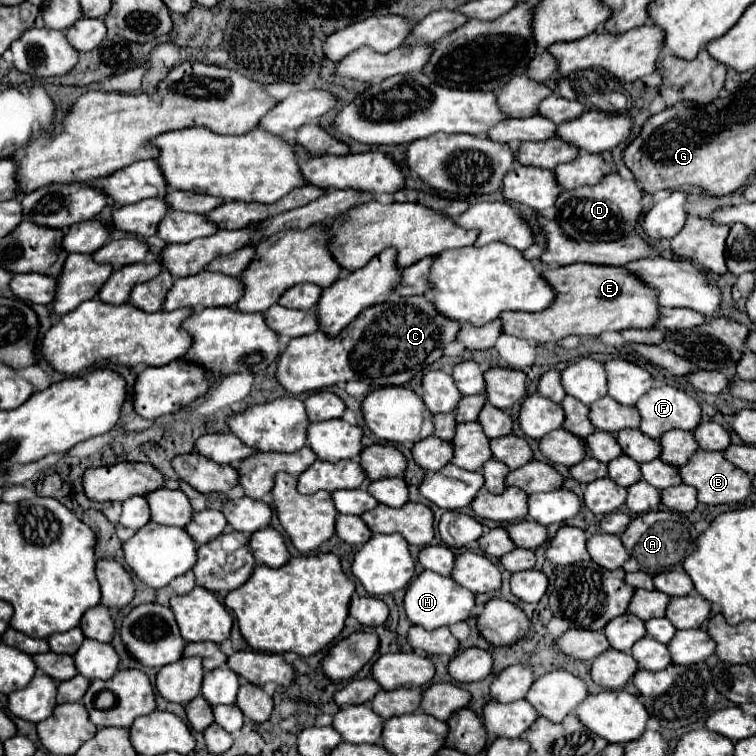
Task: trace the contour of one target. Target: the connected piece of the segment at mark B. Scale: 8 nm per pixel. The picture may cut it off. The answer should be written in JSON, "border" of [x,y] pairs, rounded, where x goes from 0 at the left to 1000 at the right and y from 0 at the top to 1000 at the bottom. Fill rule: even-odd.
{"border":[[[923,594],[918,599],[918,604],[913,604],[913,610],[907,615],[902,615],[899,620],[902,628],[902,639],[918,644],[923,649],[923,663],[934,665],[934,668],[958,668],[958,665],[976,665],[981,660],[987,660],[995,649],[995,634],[989,626],[984,626],[981,620],[971,618],[966,610],[960,610],[955,604],[952,597],[929,597]]]}

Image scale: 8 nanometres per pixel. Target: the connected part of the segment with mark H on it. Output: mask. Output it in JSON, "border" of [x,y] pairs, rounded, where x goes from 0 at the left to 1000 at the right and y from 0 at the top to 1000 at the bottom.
{"border":[[[558,755],[537,779],[534,787],[534,808],[542,824],[556,827],[561,832],[579,832],[587,827],[601,827],[614,821],[627,803],[624,782],[608,776],[598,763],[579,761],[574,755]]]}

